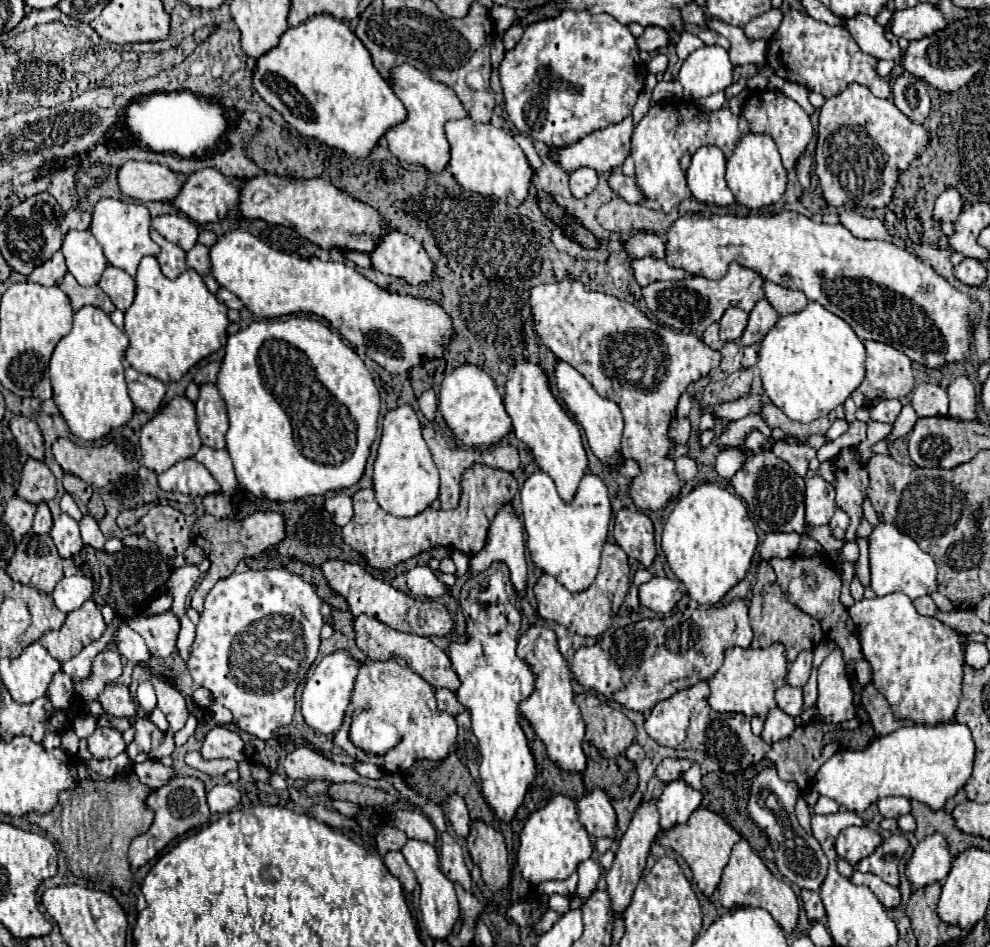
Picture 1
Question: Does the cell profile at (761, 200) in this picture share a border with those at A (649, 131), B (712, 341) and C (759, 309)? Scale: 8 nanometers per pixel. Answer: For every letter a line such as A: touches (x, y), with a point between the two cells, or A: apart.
A: touches (735, 148)
B: apart
C: apart

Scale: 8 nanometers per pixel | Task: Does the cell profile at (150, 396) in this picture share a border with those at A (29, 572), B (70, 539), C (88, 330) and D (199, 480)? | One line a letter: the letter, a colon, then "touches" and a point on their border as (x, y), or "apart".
A: apart
B: apart
C: touches (127, 388)
D: apart

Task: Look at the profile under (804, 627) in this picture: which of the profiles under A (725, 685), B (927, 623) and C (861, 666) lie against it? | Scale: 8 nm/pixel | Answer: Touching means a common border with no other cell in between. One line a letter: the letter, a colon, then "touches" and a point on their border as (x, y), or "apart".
A: touches (772, 644)
B: apart
C: apart

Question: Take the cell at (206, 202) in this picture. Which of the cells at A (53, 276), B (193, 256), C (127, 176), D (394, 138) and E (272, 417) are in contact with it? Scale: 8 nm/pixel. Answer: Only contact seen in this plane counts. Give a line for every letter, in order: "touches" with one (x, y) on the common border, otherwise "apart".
A: apart
B: apart
C: touches (179, 190)
D: apart
E: apart

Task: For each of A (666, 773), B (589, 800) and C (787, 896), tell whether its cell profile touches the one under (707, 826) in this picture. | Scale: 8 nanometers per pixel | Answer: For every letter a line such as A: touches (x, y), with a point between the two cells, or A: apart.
A: apart
B: apart
C: touches (727, 863)

